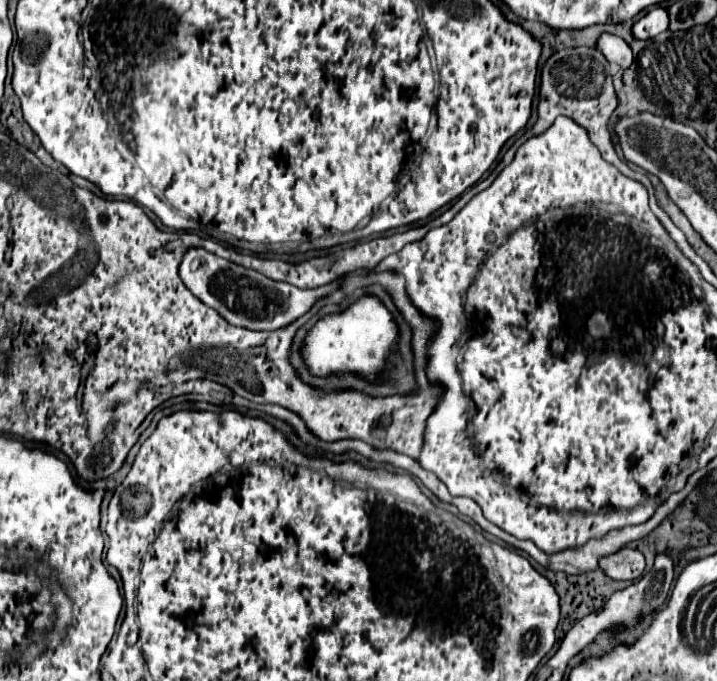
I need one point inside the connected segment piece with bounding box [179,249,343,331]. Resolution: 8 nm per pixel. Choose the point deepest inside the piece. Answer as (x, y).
(223, 285)

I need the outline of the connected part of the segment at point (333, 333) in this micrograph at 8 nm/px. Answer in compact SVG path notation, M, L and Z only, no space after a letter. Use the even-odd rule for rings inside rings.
M363 297L351 305L341 315L329 315L317 321L305 339L303 357L315 375L327 377L331 373L355 371L359 375L377 381L379 373L385 369L387 355L397 341L397 325L391 313L377 297Z

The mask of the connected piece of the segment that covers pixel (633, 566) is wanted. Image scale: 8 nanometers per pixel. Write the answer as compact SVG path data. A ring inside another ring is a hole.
M623 547L617 553L599 559L599 567L611 577L611 579L639 579L645 571L645 557L637 549Z

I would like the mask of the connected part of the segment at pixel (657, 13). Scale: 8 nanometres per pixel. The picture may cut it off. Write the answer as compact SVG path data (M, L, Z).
M657 7L653 11L649 11L641 21L637 21L633 25L633 35L637 39L653 39L659 33L669 29L669 17L667 17L667 9L665 7Z

